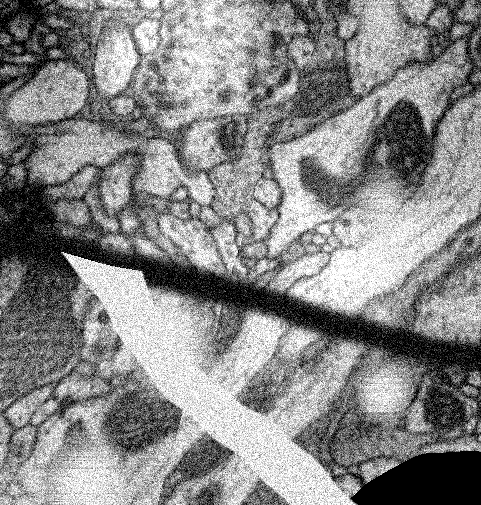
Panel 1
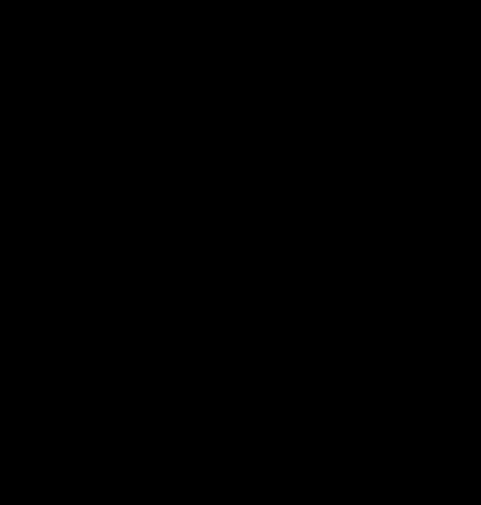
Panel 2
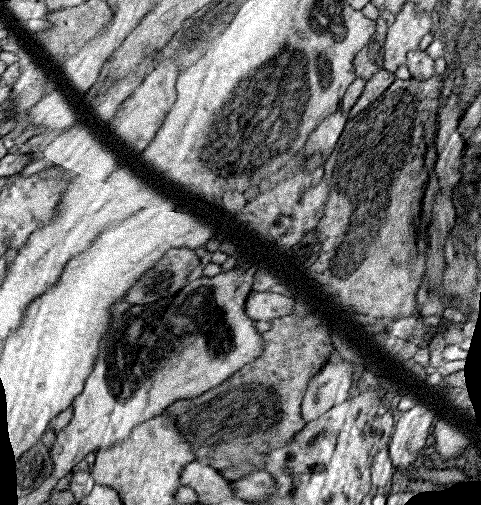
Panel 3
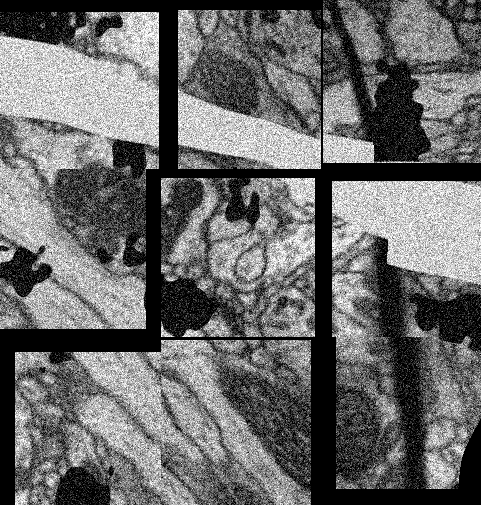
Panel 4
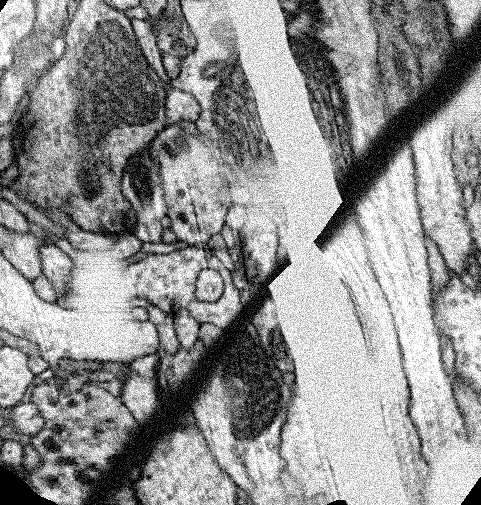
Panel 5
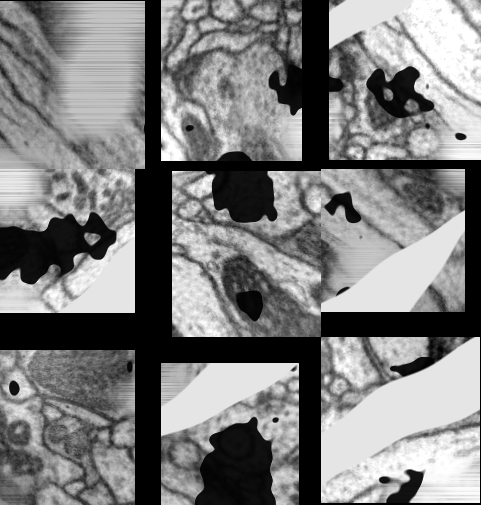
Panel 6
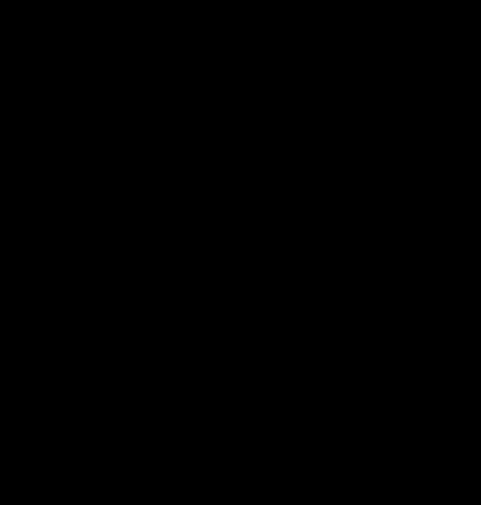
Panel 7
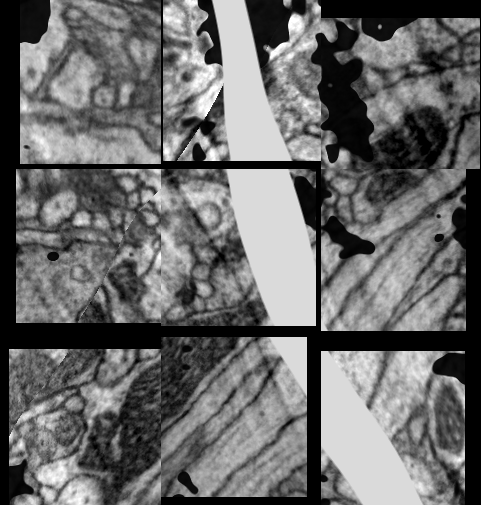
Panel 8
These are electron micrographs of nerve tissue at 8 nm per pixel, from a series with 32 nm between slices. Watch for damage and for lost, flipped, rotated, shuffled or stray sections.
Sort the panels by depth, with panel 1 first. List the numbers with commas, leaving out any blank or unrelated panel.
1, 3, 4, 5, 6, 8

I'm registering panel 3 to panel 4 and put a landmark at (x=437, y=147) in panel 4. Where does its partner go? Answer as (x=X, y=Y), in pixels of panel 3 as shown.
(x=403, y=327)

